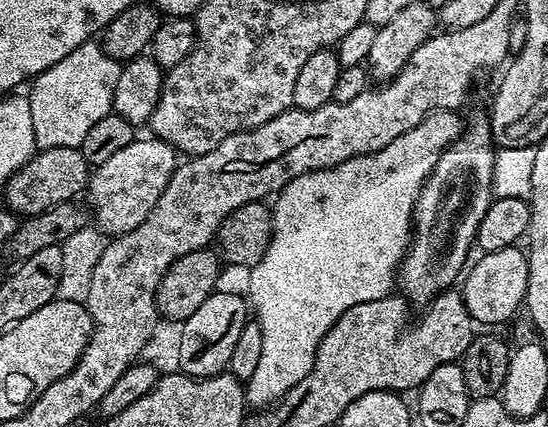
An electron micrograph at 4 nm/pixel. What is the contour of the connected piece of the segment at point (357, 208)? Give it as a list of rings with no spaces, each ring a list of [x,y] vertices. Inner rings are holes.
[[[456,110],[431,112],[418,126],[411,128],[411,132],[403,132],[399,136],[395,136],[395,140],[391,140],[391,144],[387,144],[387,148],[379,148],[379,152],[371,152],[363,156],[355,156],[351,160],[343,160],[343,164],[335,164],[331,168],[307,172],[288,182],[276,195],[275,201],[277,203],[272,203],[271,206],[273,211],[271,244],[267,244],[267,252],[263,252],[263,260],[259,260],[259,264],[255,264],[248,271],[249,294],[247,293],[247,302],[255,315],[255,321],[259,324],[259,328],[263,328],[263,352],[258,366],[255,367],[255,376],[251,376],[248,382],[244,383],[245,401],[250,407],[268,408],[272,406],[291,388],[295,388],[295,384],[299,384],[299,380],[303,380],[303,376],[312,372],[317,349],[323,336],[327,336],[327,332],[337,323],[339,316],[343,316],[343,312],[347,312],[347,308],[355,308],[355,304],[363,304],[367,300],[384,298],[392,291],[389,289],[394,289],[397,272],[401,268],[401,262],[409,250],[413,236],[413,209],[419,200],[419,192],[431,176],[441,153],[461,134],[463,129],[461,116]]]

